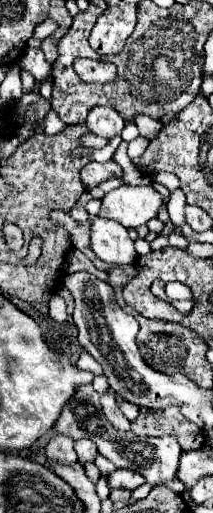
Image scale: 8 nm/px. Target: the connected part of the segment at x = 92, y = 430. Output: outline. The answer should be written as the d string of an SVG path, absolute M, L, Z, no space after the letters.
M80 385L76 387L74 395L64 405L60 417L54 423L56 433L68 433L68 437L74 439L92 439L98 447L98 453L110 459L118 469L136 469L146 477L148 483L158 483L166 479L176 479L174 469L178 469L178 457L182 453L178 441L174 437L136 437L134 433L118 431L114 425L104 417L100 395L92 389L92 385Z

